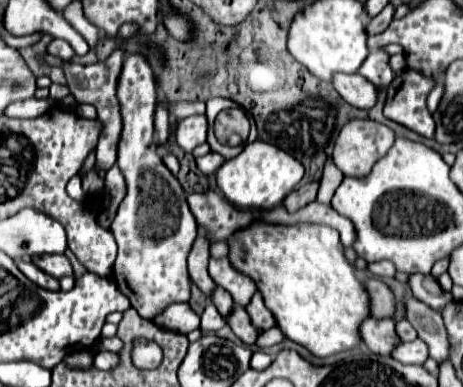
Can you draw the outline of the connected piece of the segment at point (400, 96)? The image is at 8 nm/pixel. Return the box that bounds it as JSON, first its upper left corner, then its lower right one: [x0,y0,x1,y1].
[384,69,436,137]

